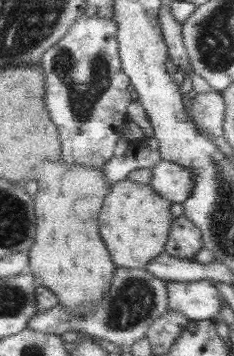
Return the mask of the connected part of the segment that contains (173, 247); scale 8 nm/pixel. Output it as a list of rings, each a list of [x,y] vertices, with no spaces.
[[[184,215],[176,218],[166,251],[177,258],[189,259],[193,258],[197,252],[201,252],[201,248],[204,248],[201,228]]]

